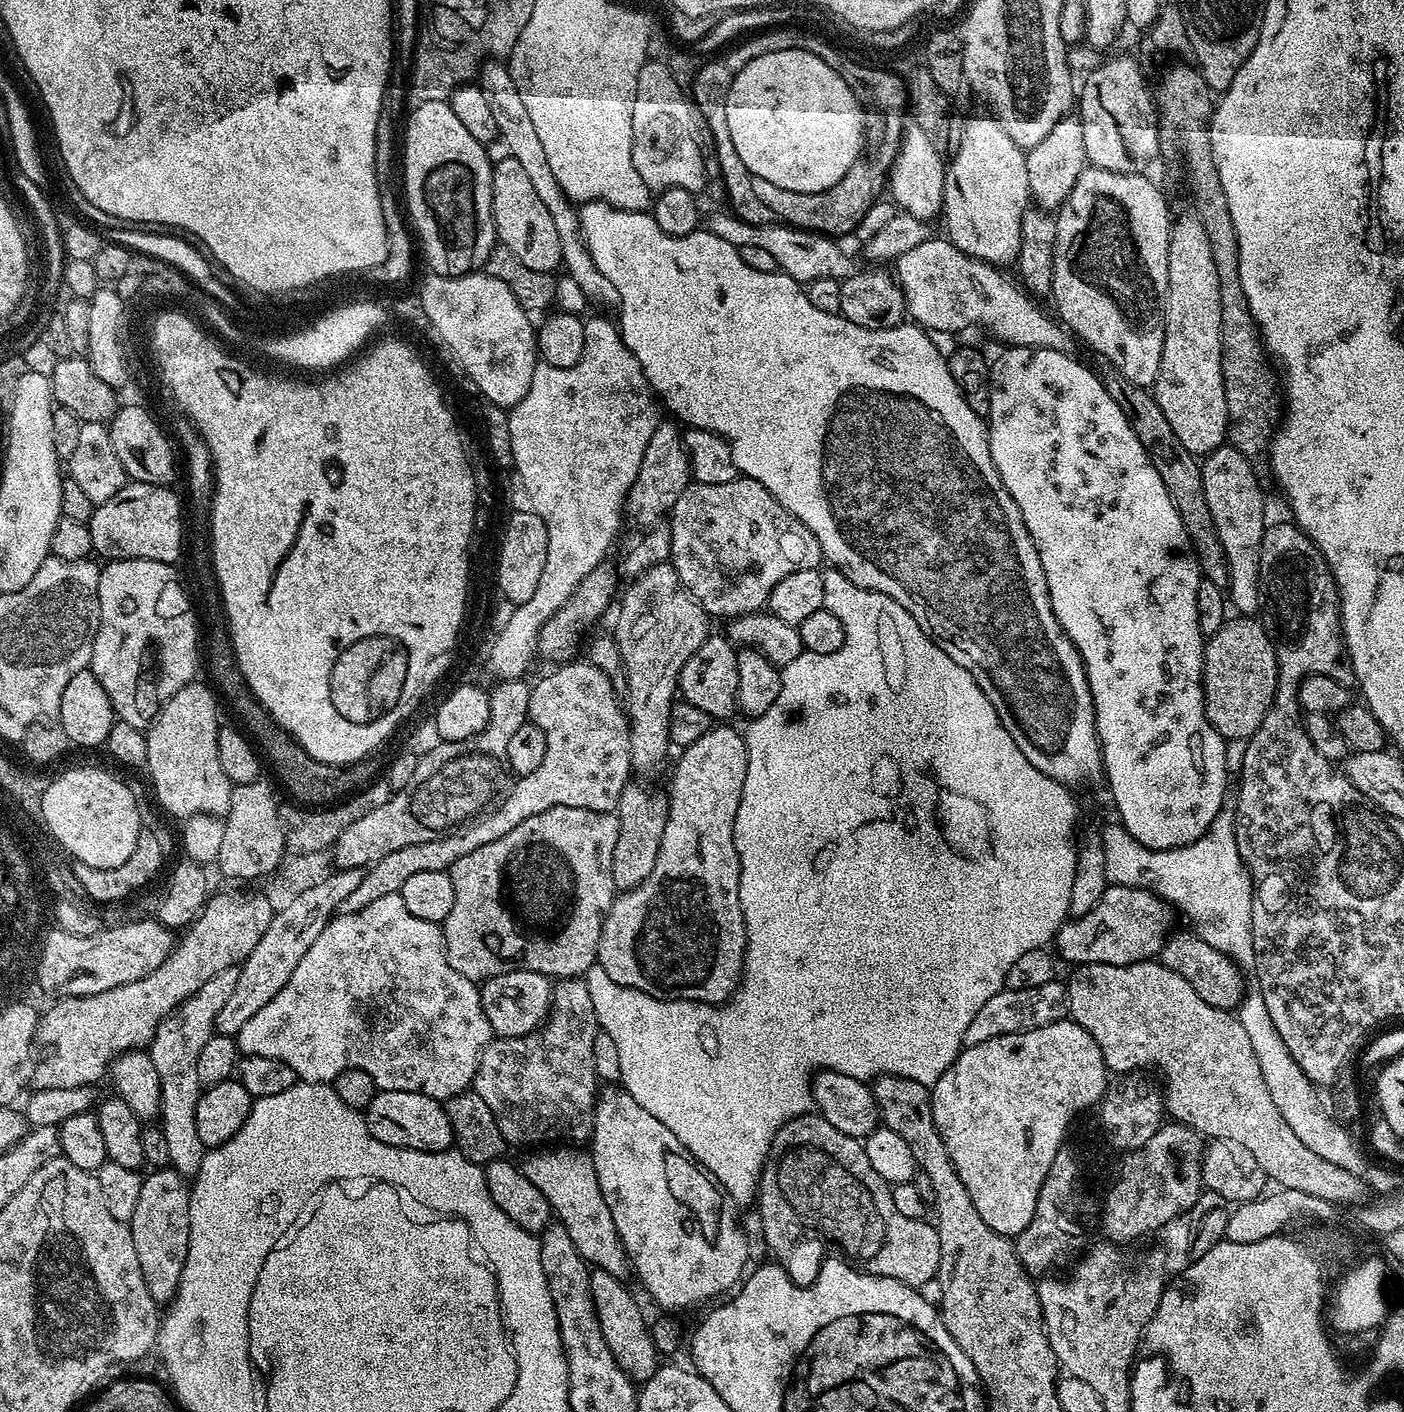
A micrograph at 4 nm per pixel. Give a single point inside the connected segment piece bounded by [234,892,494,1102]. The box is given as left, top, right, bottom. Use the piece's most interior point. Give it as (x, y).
(376, 992)

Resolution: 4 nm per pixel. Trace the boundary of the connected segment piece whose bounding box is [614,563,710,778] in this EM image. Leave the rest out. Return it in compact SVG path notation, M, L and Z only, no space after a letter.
M671 563L654 566L629 584L632 585L625 590L624 597L622 592L618 600L620 613L616 616L614 639L622 654L628 687L626 715L633 773L652 778L668 760L670 713L678 696L682 666L708 640L710 617L684 589Z

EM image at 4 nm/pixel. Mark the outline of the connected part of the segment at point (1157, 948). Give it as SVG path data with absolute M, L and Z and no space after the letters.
M1121 884L1108 886L1102 894L1101 900L1085 916L1072 918L1065 922L1058 931L1054 941L1054 952L1061 960L1069 960L1069 965L1081 964L1133 964L1139 960L1150 960L1159 957L1164 941L1173 931L1173 909L1152 892L1141 888L1131 888Z

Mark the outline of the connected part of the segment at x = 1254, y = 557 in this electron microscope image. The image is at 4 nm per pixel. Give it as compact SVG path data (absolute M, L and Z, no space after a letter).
M1221 446L1203 457L1200 465L1202 490L1206 490L1206 506L1214 518L1214 530L1222 538L1228 563L1227 599L1240 614L1256 614L1260 610L1260 547L1266 527L1264 492L1252 469L1253 461L1231 446Z

